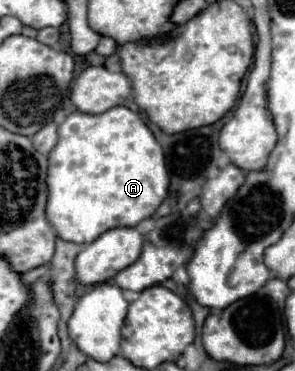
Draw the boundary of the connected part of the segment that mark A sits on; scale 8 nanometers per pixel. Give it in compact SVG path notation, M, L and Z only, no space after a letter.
M112 107L108 109L106 113L100 113L100 115L88 115L88 113L80 113L80 111L74 111L70 113L64 123L58 127L58 143L56 147L52 149L52 153L48 155L48 205L46 205L46 217L50 221L50 225L56 229L58 237L64 239L64 241L70 241L70 243L92 243L96 237L100 237L102 233L106 233L108 229L116 229L116 227L136 227L140 221L152 217L156 213L156 209L160 207L160 203L164 201L164 197L168 195L168 189L170 185L170 176L166 167L166 161L164 161L164 151L162 151L162 145L154 139L152 131L148 129L148 125L140 119L138 113L130 111L128 107Z

